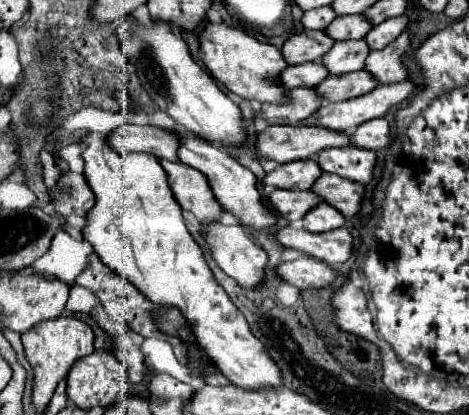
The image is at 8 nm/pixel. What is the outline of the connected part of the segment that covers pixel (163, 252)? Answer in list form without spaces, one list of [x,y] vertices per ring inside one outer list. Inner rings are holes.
[[[90,132],[82,140],[88,146],[82,152],[86,162],[84,176],[96,196],[94,208],[86,214],[82,238],[92,244],[98,258],[110,270],[128,278],[152,304],[178,308],[196,344],[230,382],[242,388],[282,384],[278,366],[266,356],[262,342],[254,338],[242,312],[216,282],[202,248],[188,232],[182,208],[174,200],[158,158],[150,154],[122,156],[106,144],[106,136]]]

